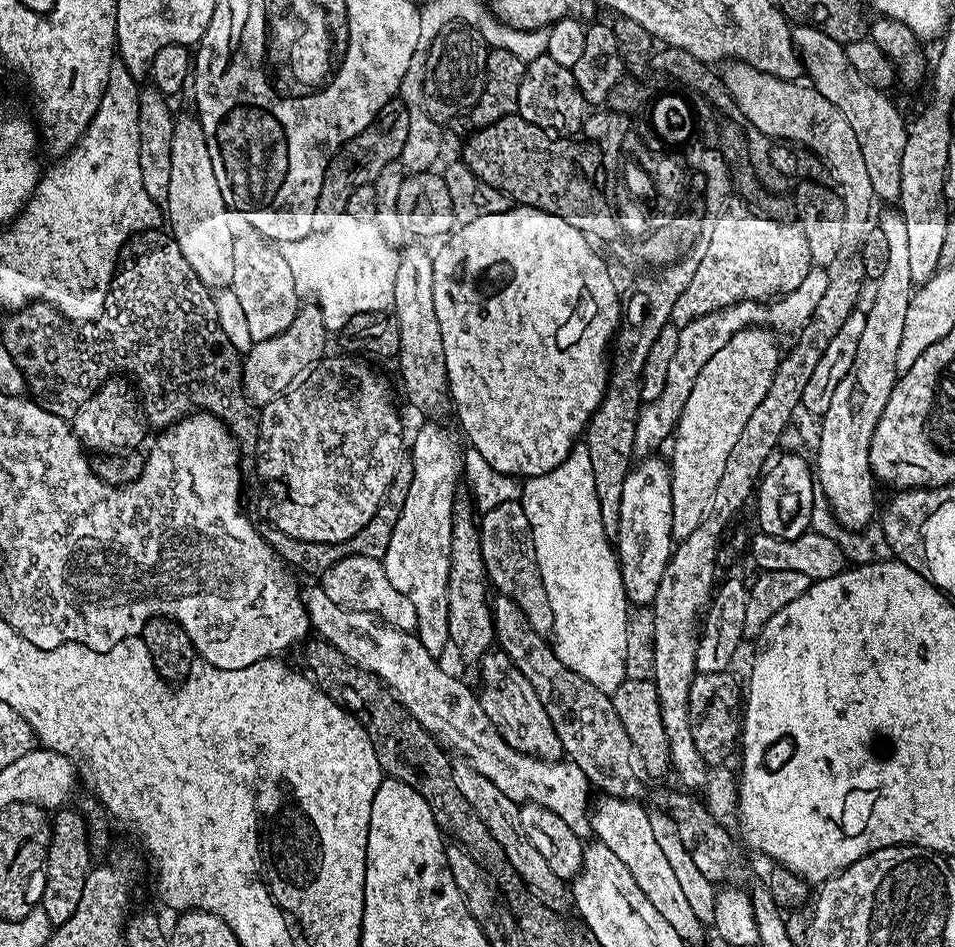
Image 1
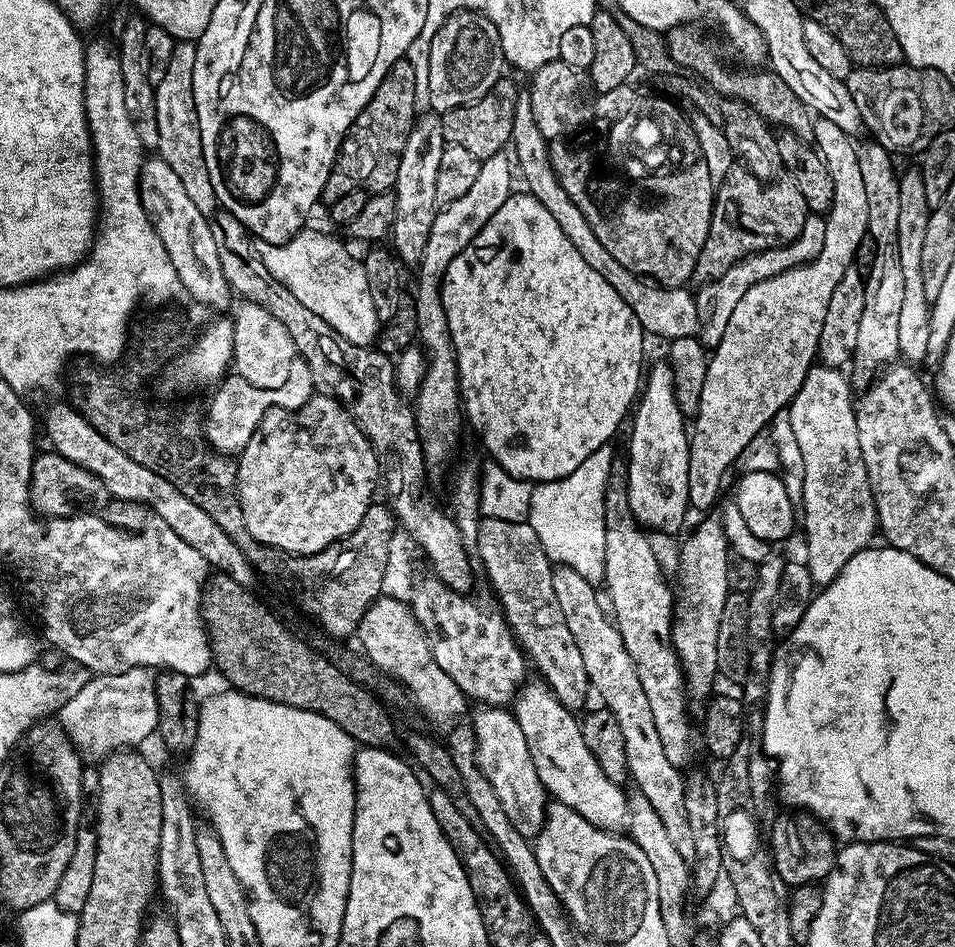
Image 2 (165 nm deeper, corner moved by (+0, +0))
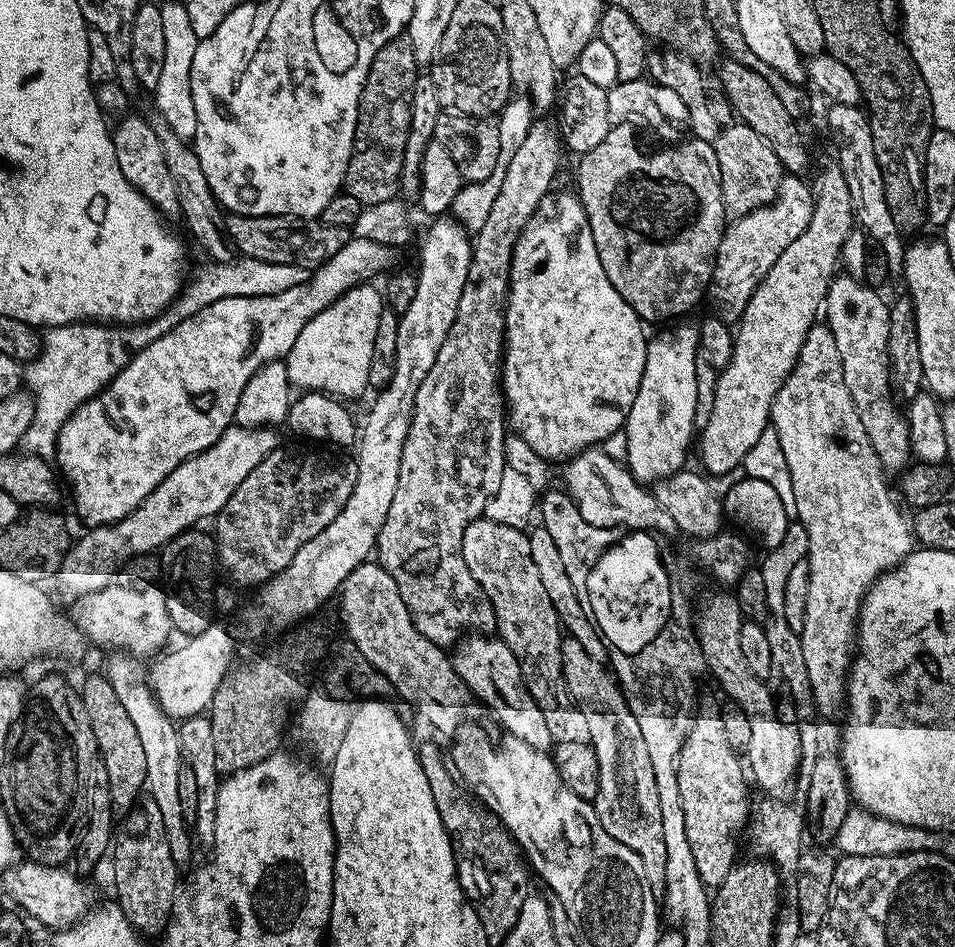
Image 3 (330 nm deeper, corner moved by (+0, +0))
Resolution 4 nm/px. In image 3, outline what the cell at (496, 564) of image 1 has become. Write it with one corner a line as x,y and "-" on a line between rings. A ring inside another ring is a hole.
481,518
472,520
470,526
462,534
462,558
466,558
466,566
470,574
482,586
486,598
494,606
496,615
496,632
499,639
518,658
518,666
524,675
524,684
530,690
534,702
538,702
538,710
542,710
542,718
546,720
546,730
550,730
553,741
556,742
589,742
590,725
586,722
586,714
572,702
572,695
564,685
562,674
562,646
565,637
562,635
562,625
554,610
554,602
550,602
550,594
542,586
542,577
538,574
538,566
534,566
534,558
530,558
530,542
521,529
506,526

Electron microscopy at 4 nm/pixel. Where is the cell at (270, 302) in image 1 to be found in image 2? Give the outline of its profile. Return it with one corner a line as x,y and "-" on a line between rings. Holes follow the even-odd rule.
251,302
237,303
236,316
232,320
232,362
235,375
241,376
255,388
281,388
292,376
292,359
298,353
286,326
262,306

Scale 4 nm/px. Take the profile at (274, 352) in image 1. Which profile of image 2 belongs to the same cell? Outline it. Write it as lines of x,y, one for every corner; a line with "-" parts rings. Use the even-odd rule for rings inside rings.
235,374
225,375
211,393
212,401
208,404
208,421
202,424
202,431
207,443
220,454
239,454
250,442
254,430
262,422
266,413
273,408
287,409
288,403
300,392
296,382
283,384
281,388
255,388

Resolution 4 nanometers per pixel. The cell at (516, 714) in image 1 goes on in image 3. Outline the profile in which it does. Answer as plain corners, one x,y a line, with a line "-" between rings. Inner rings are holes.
532,123
530,134
526,134
522,146
518,146
518,150
514,150
514,158
510,158
510,166
506,166
506,178
502,178
502,190
498,190
498,198
494,198
494,206
490,206
490,215
486,217
486,223
482,225
482,230
478,230
471,237
472,257
470,258
470,270
466,274
466,286
462,286
462,298
458,298
458,314
454,314
454,322
450,326
450,335
446,338
446,342
442,342
442,350
438,350
438,358
434,358
434,366
430,366
430,374
426,374
426,378
422,378
422,382
418,386
418,394
414,398
410,430
406,434
406,446
402,446
402,470
398,470
398,490
394,490
394,502
390,502
390,514
386,514
386,522
382,522
382,530
376,539
374,552
377,557
380,555
378,563
381,568
387,570
390,578
394,578
394,582
398,586
398,594
402,594
402,602
406,602
406,610
410,614
414,626
427,640
434,642
439,648
445,650
451,649
461,639
460,631
463,628
472,628
468,630
475,630
480,634
496,632
494,606
490,602
490,598
486,598
482,586
478,586
474,574
470,574
470,570
466,566
466,558
462,558
462,534
466,530
466,526
470,526
472,520
478,520
483,517
484,507
492,495
495,494
495,491
498,490
502,472
506,467
506,461
504,461
506,405
500,382
500,367
506,347
504,313
508,302
508,275
512,265
514,246
518,242
526,222
530,222
534,210
538,210
544,195
553,191
552,178
556,174
560,152
562,153
562,141
557,129
553,125
551,128
548,124

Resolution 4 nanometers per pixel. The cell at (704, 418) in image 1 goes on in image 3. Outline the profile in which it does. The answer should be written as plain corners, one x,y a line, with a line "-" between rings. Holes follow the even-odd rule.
832,162
830,166
814,180
814,214
810,218
810,226
782,250
778,262
770,266
766,278
754,290
742,318
734,328
732,353
730,362
719,372
714,390
714,411
710,414
710,422
698,432
698,448
700,444
700,460
704,463
703,471
709,477
716,477
743,465
750,448
758,442
762,432
770,425
772,403
786,378
794,370
798,362
798,354
802,350
802,342
812,325
817,323
819,314
828,299
828,288
838,272
840,251
846,238
854,231
854,213
850,186
846,186
846,178
839,164

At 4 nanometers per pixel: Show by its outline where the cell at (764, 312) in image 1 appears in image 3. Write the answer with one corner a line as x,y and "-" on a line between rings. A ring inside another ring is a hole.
785,174
780,179
778,194
770,204
763,204
745,216
735,217
727,225
722,242
718,246
716,265
712,271
712,280
706,289
707,303
712,303
711,315
728,325
735,325
746,310
754,290
766,278
770,266
778,262
782,250
810,226
814,214
813,189
807,179

